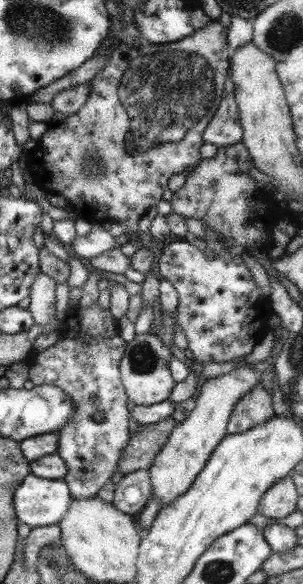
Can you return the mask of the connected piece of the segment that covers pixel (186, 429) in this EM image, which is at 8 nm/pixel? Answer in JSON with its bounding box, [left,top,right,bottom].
[147,363,258,507]

